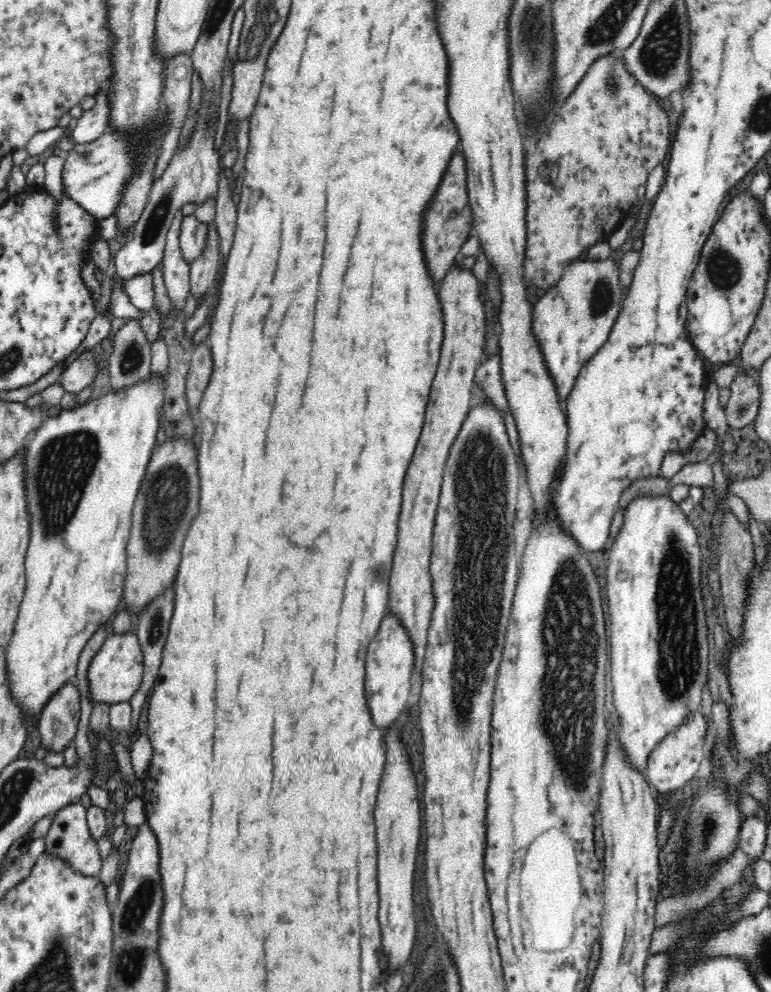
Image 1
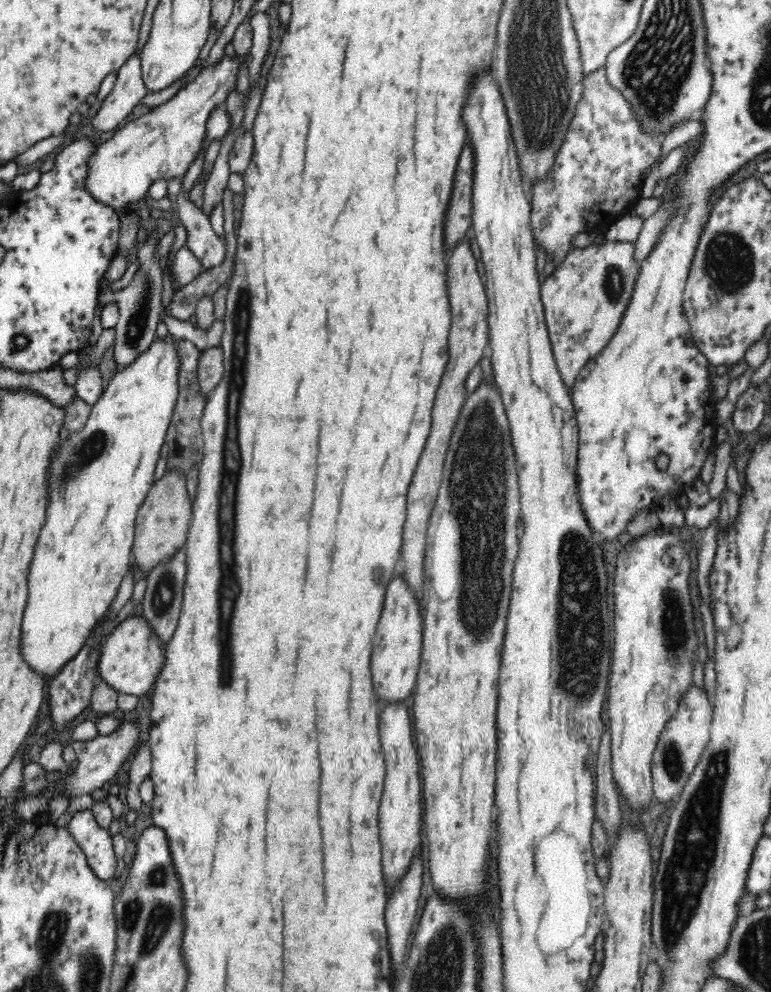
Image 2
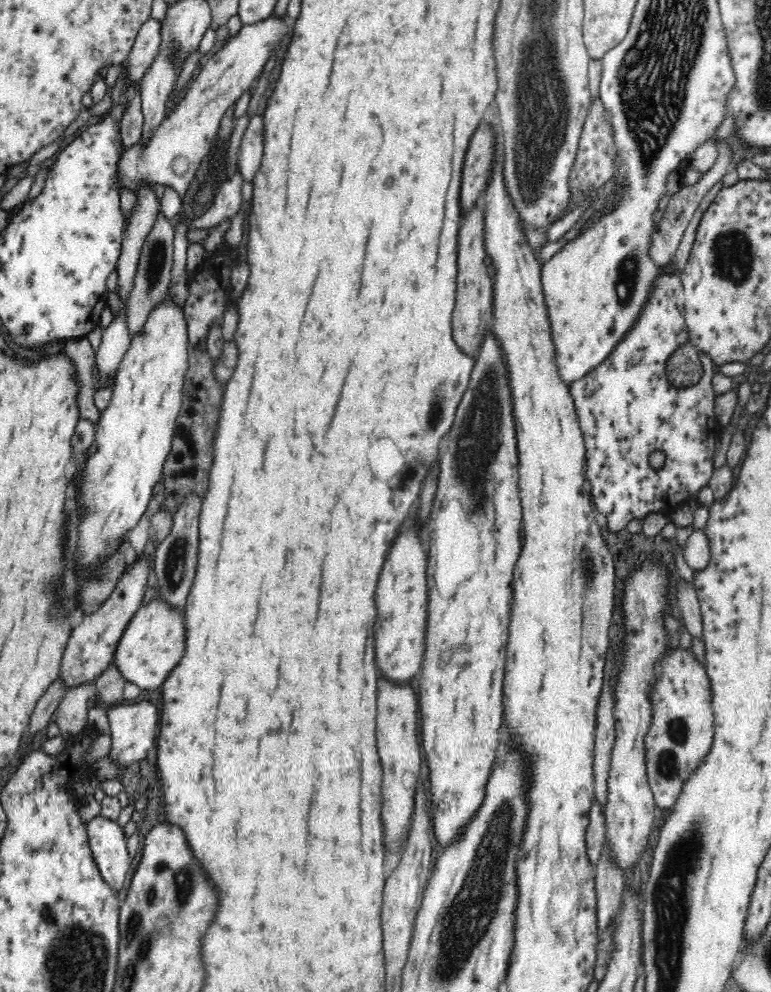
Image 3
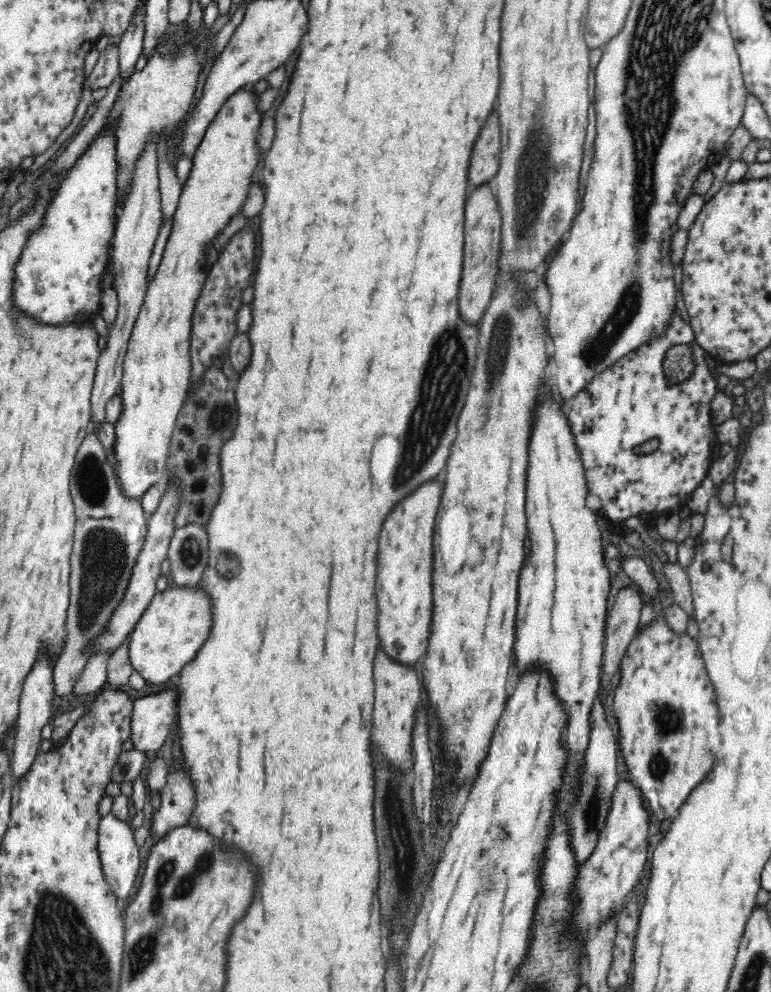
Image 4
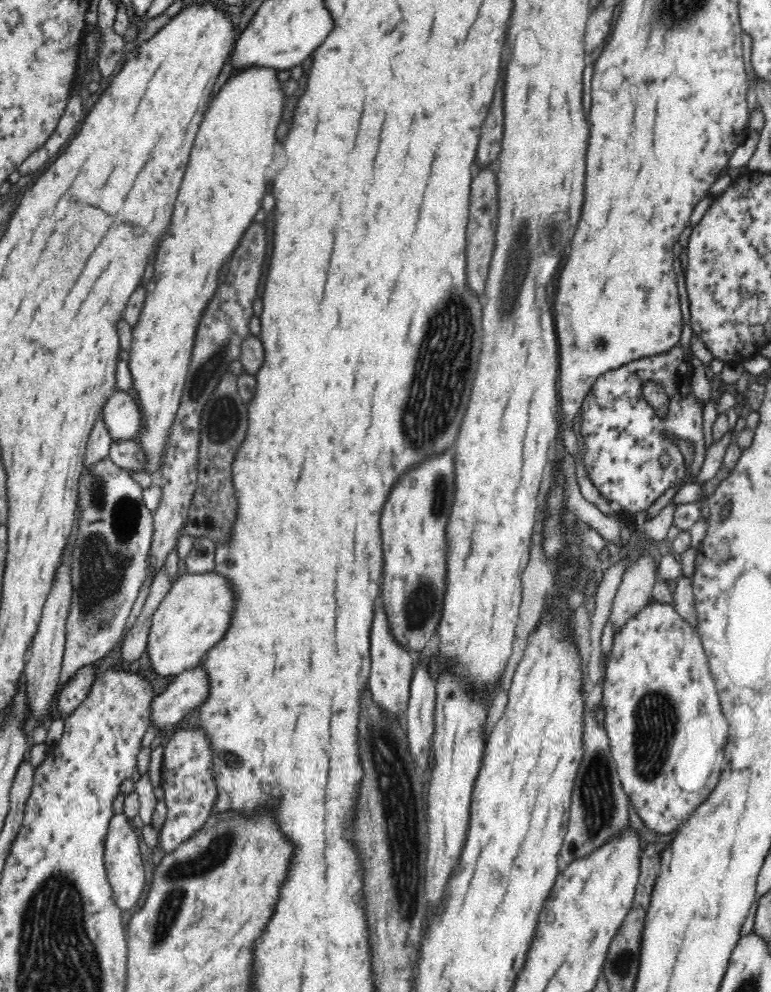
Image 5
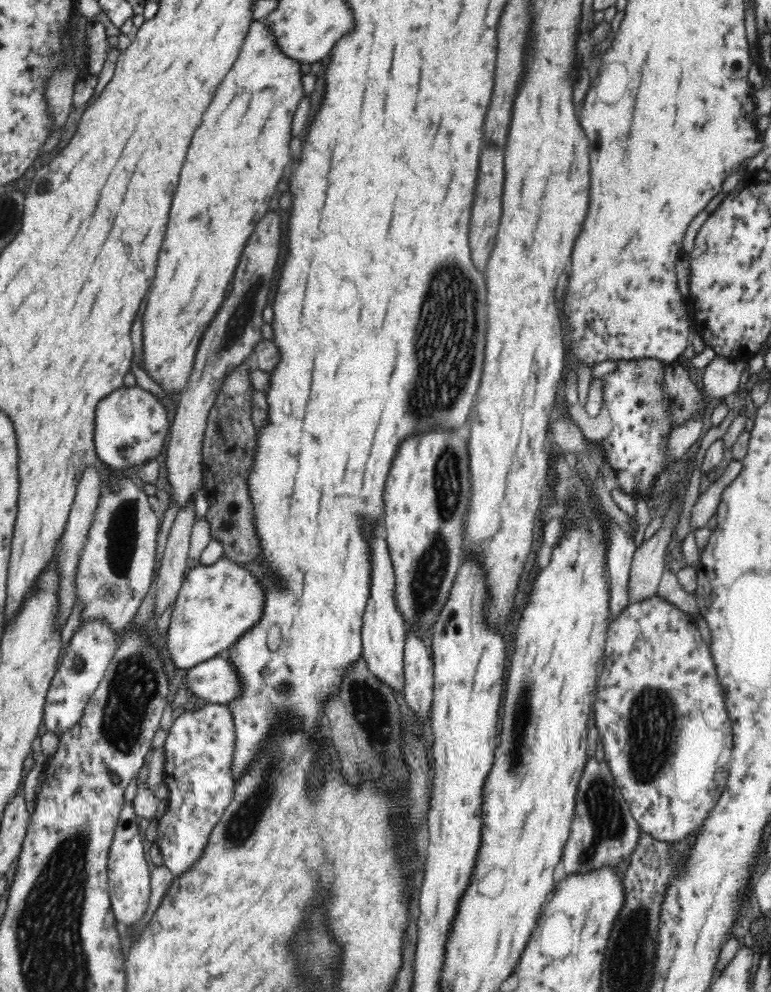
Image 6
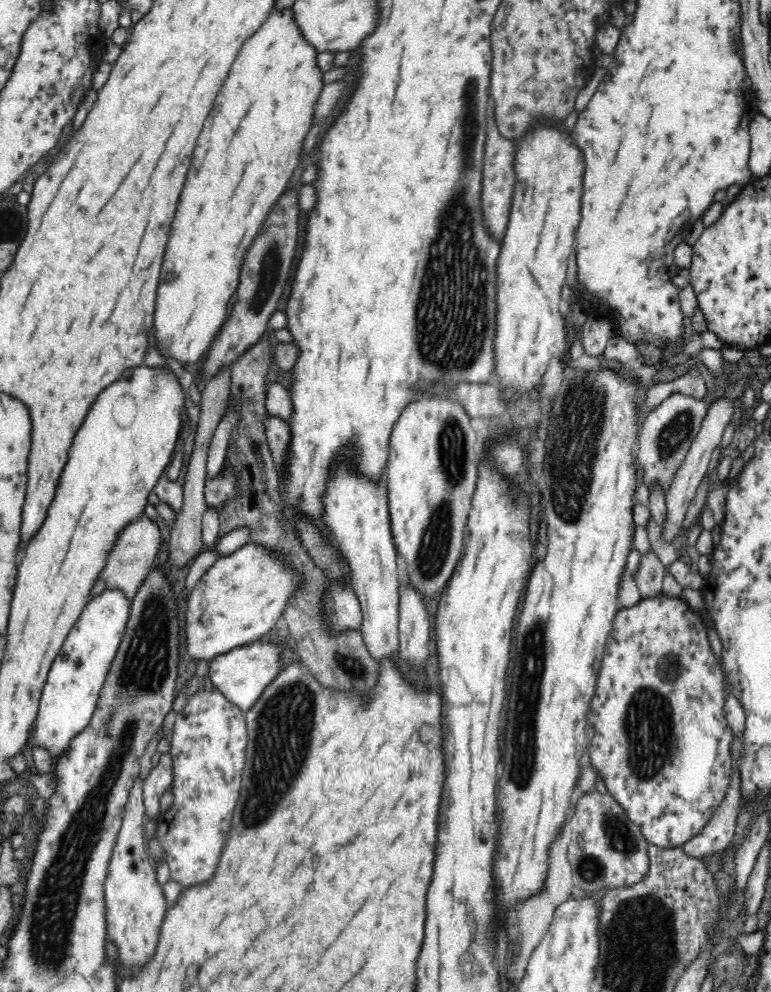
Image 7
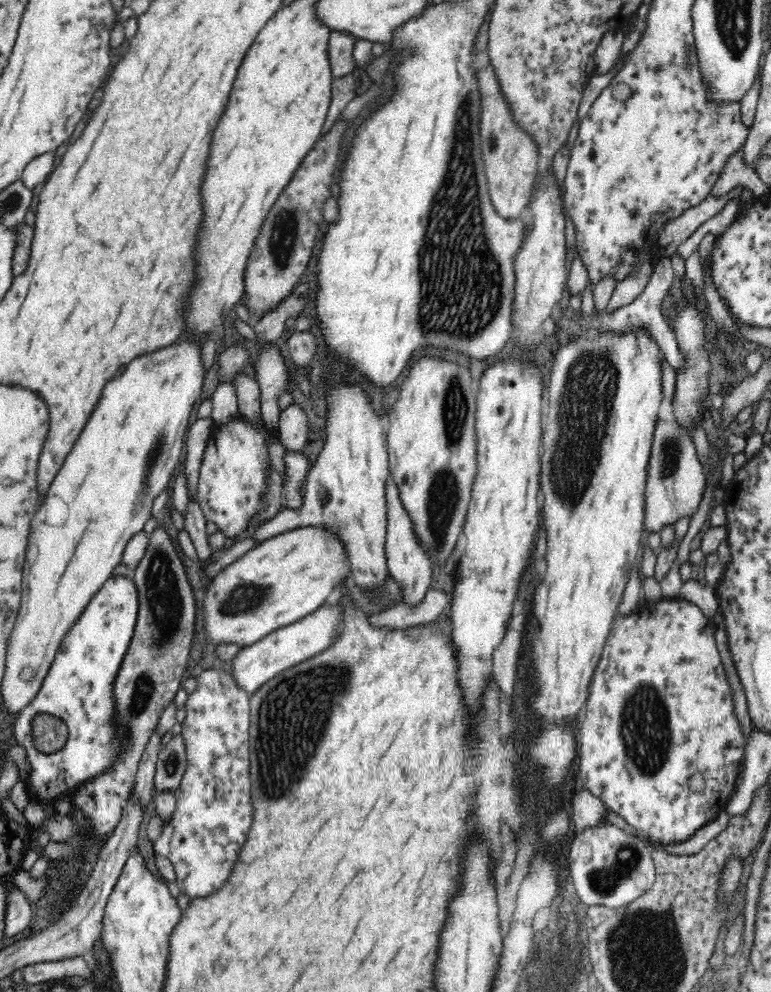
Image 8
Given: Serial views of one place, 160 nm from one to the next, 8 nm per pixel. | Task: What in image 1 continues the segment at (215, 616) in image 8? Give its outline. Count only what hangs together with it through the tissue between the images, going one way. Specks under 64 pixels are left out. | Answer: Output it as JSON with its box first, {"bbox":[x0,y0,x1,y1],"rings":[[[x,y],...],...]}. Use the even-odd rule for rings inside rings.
{"bbox":[86,632,142,706],"rings":[[[132,632],[108,637],[90,662],[86,680],[88,683],[89,699],[92,706],[98,703],[118,704],[128,701],[140,686],[142,678],[142,649],[138,637]]]}

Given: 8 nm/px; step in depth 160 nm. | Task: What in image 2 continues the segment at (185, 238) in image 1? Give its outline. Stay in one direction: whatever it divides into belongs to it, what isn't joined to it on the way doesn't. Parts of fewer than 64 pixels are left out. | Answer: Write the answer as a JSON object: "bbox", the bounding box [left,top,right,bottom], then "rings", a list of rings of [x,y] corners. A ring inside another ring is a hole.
{"bbox":[177,192,226,270],"rings":[[[182,192],[178,195],[177,202],[178,222],[181,226],[184,226],[186,232],[186,244],[184,246],[194,253],[194,256],[200,261],[200,264],[204,266],[205,270],[218,266],[218,264],[224,260],[224,254],[226,254],[225,239],[220,241],[220,238],[214,233],[208,216],[202,212],[200,207],[186,198],[186,195],[182,195]]]}

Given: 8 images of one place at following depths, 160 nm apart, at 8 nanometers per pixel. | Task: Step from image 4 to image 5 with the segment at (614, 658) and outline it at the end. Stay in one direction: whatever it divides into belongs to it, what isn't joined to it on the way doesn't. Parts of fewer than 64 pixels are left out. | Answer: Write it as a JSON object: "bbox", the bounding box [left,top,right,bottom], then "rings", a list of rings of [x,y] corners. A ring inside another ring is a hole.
{"bbox":[608,554,658,636],"rings":[[[650,554],[638,556],[626,569],[610,606],[608,623],[614,636],[650,602],[652,588],[658,582],[657,564]]]}

